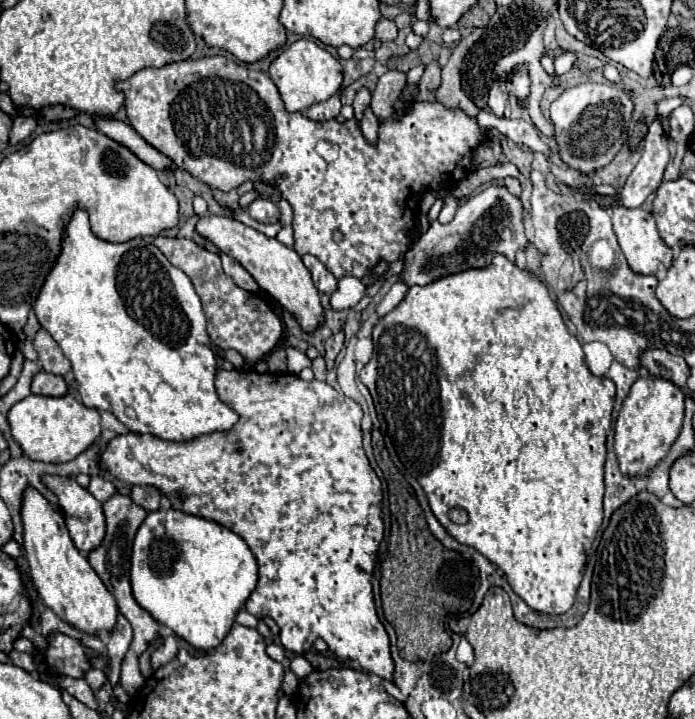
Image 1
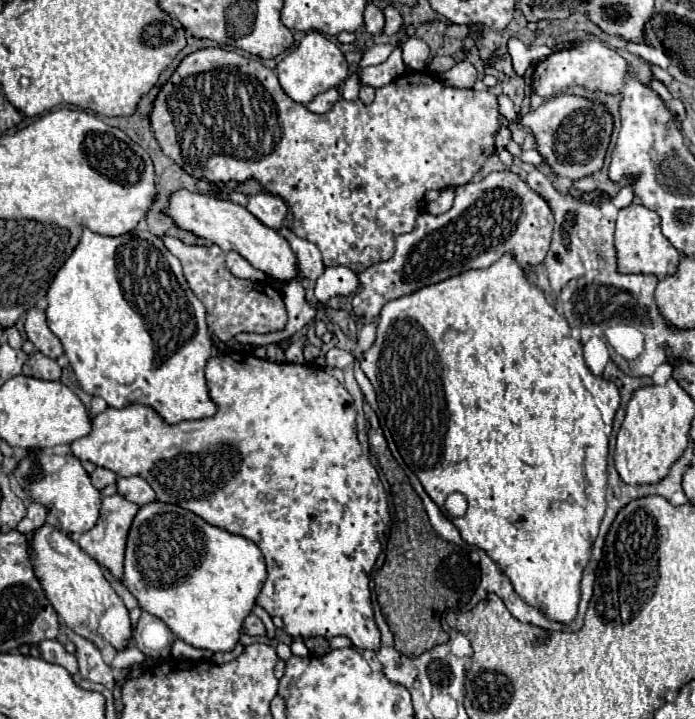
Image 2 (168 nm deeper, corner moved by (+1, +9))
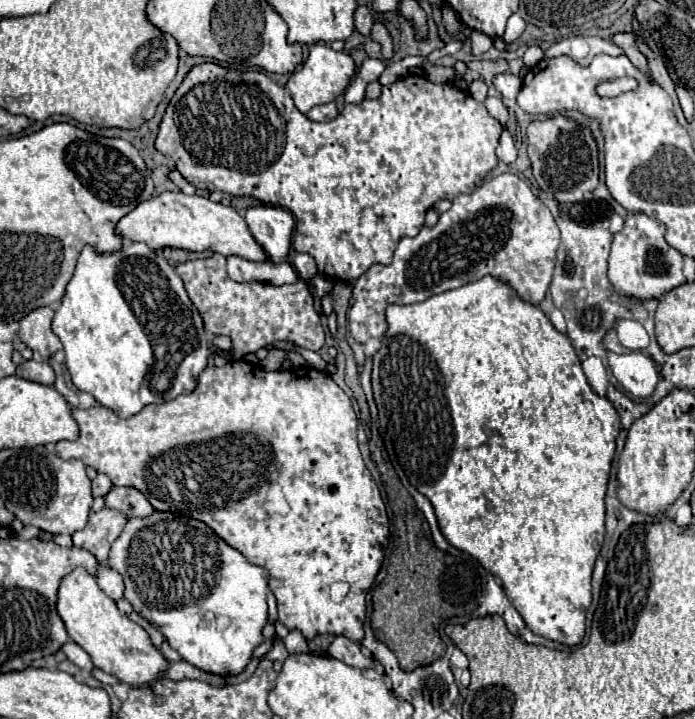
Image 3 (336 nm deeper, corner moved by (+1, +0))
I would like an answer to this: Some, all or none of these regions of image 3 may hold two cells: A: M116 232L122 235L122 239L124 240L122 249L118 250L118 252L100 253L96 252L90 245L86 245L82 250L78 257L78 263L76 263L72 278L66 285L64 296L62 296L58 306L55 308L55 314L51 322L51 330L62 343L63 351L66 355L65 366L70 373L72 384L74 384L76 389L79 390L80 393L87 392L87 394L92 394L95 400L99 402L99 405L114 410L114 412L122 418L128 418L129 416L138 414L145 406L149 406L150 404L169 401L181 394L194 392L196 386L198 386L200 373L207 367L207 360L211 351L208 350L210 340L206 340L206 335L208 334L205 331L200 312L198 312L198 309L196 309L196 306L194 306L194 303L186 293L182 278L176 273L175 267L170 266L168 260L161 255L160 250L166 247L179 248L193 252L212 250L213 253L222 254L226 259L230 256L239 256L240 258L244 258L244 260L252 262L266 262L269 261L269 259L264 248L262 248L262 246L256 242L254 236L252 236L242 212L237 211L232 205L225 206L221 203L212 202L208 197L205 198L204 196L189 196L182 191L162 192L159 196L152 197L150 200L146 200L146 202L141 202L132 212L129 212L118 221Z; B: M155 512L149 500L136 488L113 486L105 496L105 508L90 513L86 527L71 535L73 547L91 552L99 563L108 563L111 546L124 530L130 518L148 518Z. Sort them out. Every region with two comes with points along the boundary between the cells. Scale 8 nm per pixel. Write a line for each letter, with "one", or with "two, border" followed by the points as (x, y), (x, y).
A: two, border (124, 240), (128, 238), (135, 241), (143, 241), (159, 251)
B: two, border (105, 507), (119, 509), (129, 518)

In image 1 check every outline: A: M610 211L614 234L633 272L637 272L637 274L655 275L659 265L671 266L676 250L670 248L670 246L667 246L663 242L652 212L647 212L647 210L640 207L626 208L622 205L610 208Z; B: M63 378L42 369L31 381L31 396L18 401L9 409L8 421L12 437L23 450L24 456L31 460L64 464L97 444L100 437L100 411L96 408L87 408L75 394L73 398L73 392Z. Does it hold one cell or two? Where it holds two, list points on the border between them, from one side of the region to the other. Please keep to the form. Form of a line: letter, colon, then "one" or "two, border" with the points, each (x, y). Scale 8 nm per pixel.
A: one
B: two, border (69, 391), (58, 396), (32, 394)

